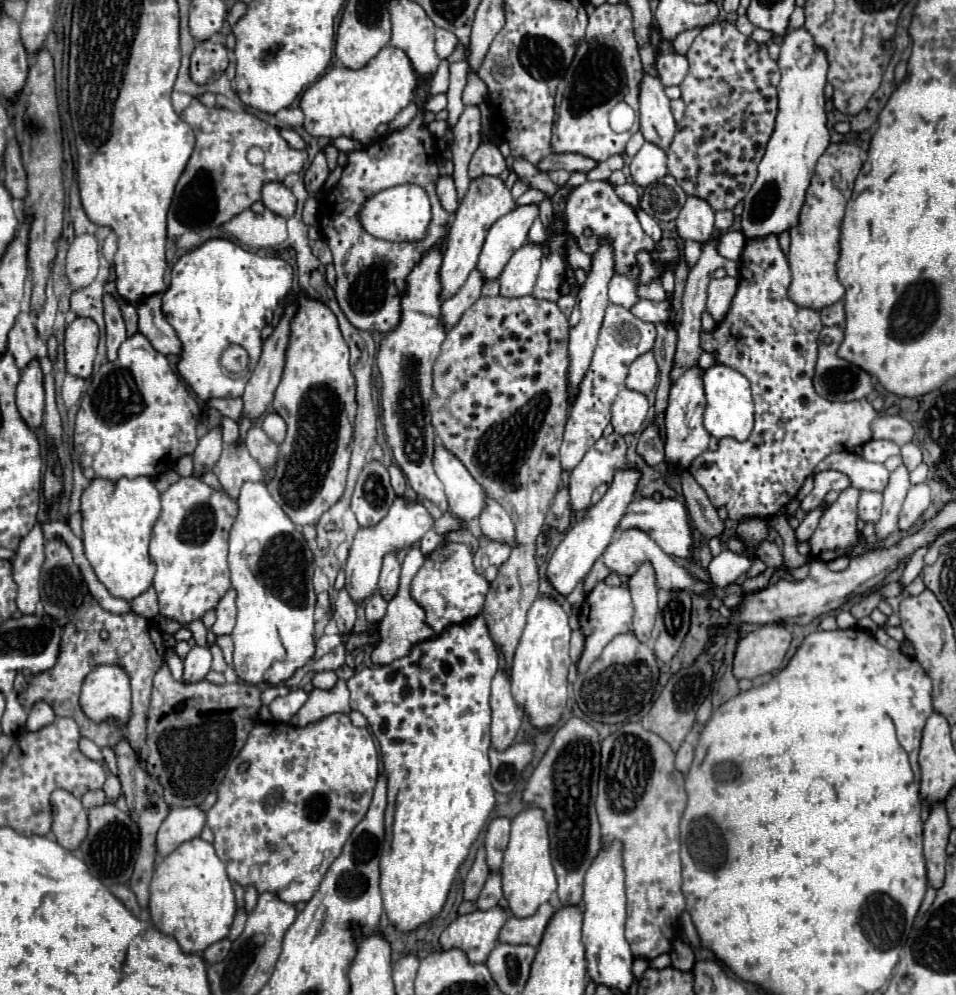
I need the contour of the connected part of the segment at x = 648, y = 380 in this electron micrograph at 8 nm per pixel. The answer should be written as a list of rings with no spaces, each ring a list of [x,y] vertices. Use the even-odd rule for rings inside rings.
[[[648,351],[648,353],[640,355],[630,365],[626,387],[628,389],[636,389],[636,391],[648,395],[656,387],[656,383],[658,383],[658,365],[656,365],[654,353]]]

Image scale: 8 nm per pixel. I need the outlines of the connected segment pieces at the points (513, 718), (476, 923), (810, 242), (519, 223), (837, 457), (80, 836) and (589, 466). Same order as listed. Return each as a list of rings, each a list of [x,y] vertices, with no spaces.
[[[500,669],[492,681],[492,747],[506,749],[512,745],[524,717],[524,707],[518,705],[510,693],[510,675]]]
[[[500,905],[488,911],[476,909],[474,913],[460,915],[442,931],[440,943],[444,949],[464,949],[472,963],[484,963],[488,959],[488,953],[496,947],[500,929],[510,915],[510,909],[504,909]]]
[[[832,143],[818,159],[812,183],[806,191],[806,201],[800,209],[798,225],[790,229],[790,251],[788,263],[792,271],[792,283],[788,297],[808,309],[824,309],[844,297],[844,287],[836,277],[836,259],[840,255],[840,223],[848,199],[852,197],[854,179],[860,171],[860,147],[854,143]]]
[[[536,203],[518,205],[490,227],[478,261],[478,269],[486,281],[496,279],[512,253],[528,241],[528,231],[538,215],[540,209]]]
[[[840,451],[828,455],[820,465],[818,471],[824,469],[836,469],[844,475],[848,475],[852,487],[860,491],[884,491],[884,485],[888,483],[888,469],[882,463],[870,463],[864,461],[862,455],[854,451]]]
[[[56,789],[52,793],[52,833],[56,841],[74,851],[86,839],[88,833],[88,811],[82,807],[80,799],[64,789]]]
[[[612,433],[608,437],[600,437],[596,441],[596,445],[584,455],[584,459],[576,465],[576,469],[570,473],[570,481],[568,481],[568,489],[570,489],[570,501],[572,501],[572,509],[574,511],[584,511],[590,507],[590,495],[592,491],[602,485],[602,483],[610,483],[614,469],[624,467],[626,465],[626,443],[624,437],[618,433]]]

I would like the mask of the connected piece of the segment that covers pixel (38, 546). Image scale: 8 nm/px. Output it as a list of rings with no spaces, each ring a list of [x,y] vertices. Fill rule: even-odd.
[[[40,523],[20,541],[18,549],[14,551],[12,563],[12,577],[18,585],[16,605],[20,613],[34,613],[34,607],[40,599],[40,567],[44,563],[44,537]]]

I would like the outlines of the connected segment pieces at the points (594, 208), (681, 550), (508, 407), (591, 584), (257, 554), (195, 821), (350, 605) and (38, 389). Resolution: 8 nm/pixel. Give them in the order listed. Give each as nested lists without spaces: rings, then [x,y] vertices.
[[[586,181],[580,187],[574,187],[568,197],[562,219],[556,219],[550,225],[550,229],[556,229],[562,241],[566,241],[566,237],[574,237],[580,249],[588,255],[596,251],[600,237],[612,237],[612,243],[618,245],[614,247],[616,249],[616,273],[628,273],[628,265],[636,261],[636,251],[652,249],[654,245],[652,237],[648,237],[642,231],[636,211],[614,193],[614,187],[608,181]]]
[[[642,499],[642,501],[632,501],[632,505],[628,507],[628,513],[624,515],[624,519],[620,521],[618,529],[628,529],[628,527],[638,527],[648,531],[648,535],[658,543],[658,547],[678,559],[692,559],[694,551],[694,527],[688,515],[688,507],[676,499]]]
[[[502,295],[496,297],[480,297],[462,317],[460,321],[448,331],[444,343],[442,343],[442,351],[434,363],[434,395],[430,399],[430,415],[432,415],[432,427],[436,431],[436,435],[440,437],[442,445],[454,453],[464,467],[470,471],[470,475],[484,487],[486,495],[490,495],[492,499],[496,499],[512,517],[512,523],[516,527],[516,545],[512,549],[512,555],[500,565],[496,579],[490,583],[490,591],[486,595],[486,603],[482,609],[482,615],[488,621],[488,629],[492,633],[492,639],[496,641],[496,645],[500,645],[504,657],[506,657],[506,667],[510,667],[512,663],[512,655],[514,649],[518,645],[518,639],[524,631],[526,625],[526,613],[532,605],[532,601],[538,595],[538,565],[536,565],[536,539],[540,535],[540,529],[544,525],[544,515],[548,511],[548,505],[552,501],[552,497],[558,491],[560,485],[560,475],[562,475],[562,467],[560,467],[560,457],[558,457],[558,449],[560,449],[560,441],[562,441],[562,433],[564,433],[564,421],[568,419],[568,405],[570,405],[570,397],[568,397],[568,367],[570,367],[570,359],[568,359],[568,317],[560,311],[560,307],[554,301],[546,301],[546,299],[536,299],[532,295],[528,297],[516,297],[516,299],[506,299]]]
[[[598,559],[598,561],[594,563],[594,567],[592,567],[592,571],[588,573],[586,581],[584,581],[584,591],[586,591],[586,593],[592,591],[592,589],[594,589],[600,581],[604,581],[608,575],[610,575],[610,569]]]
[[[244,483],[238,495],[238,517],[230,529],[228,565],[236,589],[238,619],[232,631],[234,669],[252,685],[278,685],[314,659],[312,551],[282,507],[272,499],[266,483]]]
[[[194,805],[194,807],[172,809],[158,831],[158,839],[156,839],[158,853],[162,857],[172,853],[184,841],[198,837],[204,825],[206,825],[206,813],[200,807]]]
[[[346,589],[338,591],[338,599],[336,599],[336,607],[334,607],[332,615],[338,625],[338,633],[348,635],[354,627],[354,621],[356,621],[356,603],[350,599]]]
[[[32,359],[24,369],[16,387],[16,405],[22,419],[30,427],[42,425],[44,415],[44,373],[38,359]]]

